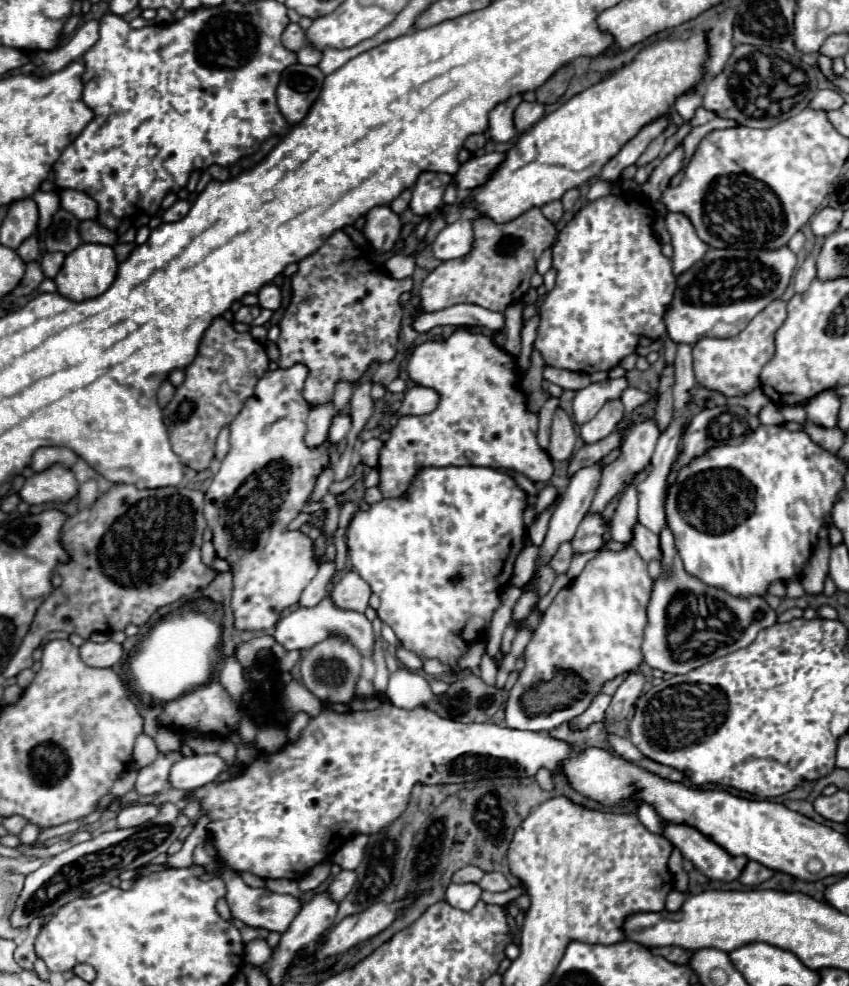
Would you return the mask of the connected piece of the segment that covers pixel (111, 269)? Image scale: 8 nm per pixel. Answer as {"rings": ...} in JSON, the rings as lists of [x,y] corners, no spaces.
{"rings":[[[81,244],[79,248],[75,248],[73,252],[69,252],[65,256],[65,262],[59,270],[59,274],[55,276],[55,284],[57,284],[57,292],[73,302],[83,302],[87,298],[95,298],[99,294],[103,294],[103,290],[107,290],[111,286],[111,282],[115,280],[117,274],[117,260],[115,260],[115,252],[111,246],[105,244]]]}

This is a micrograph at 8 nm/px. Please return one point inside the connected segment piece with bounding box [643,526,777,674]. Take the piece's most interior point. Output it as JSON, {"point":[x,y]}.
{"point":[690,623]}

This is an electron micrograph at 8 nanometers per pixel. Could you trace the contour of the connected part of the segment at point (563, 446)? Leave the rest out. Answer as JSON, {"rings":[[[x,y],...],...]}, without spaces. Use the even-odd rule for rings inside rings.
{"rings":[[[557,408],[551,426],[551,440],[549,440],[549,456],[553,460],[567,460],[575,446],[575,430],[573,422],[563,408]]]}

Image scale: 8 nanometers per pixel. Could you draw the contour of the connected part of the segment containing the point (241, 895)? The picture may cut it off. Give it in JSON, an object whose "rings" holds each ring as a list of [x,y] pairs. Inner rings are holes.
{"rings":[[[231,870],[223,872],[221,880],[227,886],[227,896],[225,898],[227,898],[227,904],[231,908],[233,918],[241,920],[243,924],[247,924],[251,928],[265,928],[269,932],[283,934],[289,928],[289,924],[293,922],[293,918],[299,914],[301,906],[303,906],[301,900],[295,898],[295,896],[275,894],[275,892],[269,892],[267,888],[251,888],[241,880],[241,876],[237,872],[231,872]]]}

